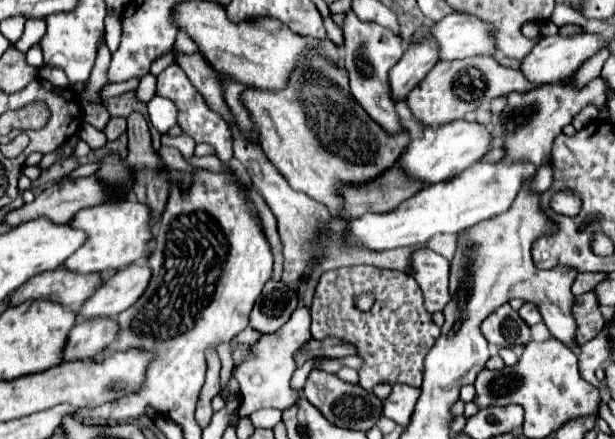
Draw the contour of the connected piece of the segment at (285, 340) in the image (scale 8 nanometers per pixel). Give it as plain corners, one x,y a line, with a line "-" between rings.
300,306
294,310
292,318
288,320
288,324
284,324
282,328
278,328
272,334
264,334
258,338
256,344
250,346
250,356
246,356
240,364
234,366
232,374
240,386
240,394
242,394
242,408
240,408
240,416
250,416
252,412
260,410
260,408
288,408
290,404
294,404
294,400
298,400
300,392
290,388
290,378
296,370
296,362
294,362
294,354
306,344
310,342
310,310

